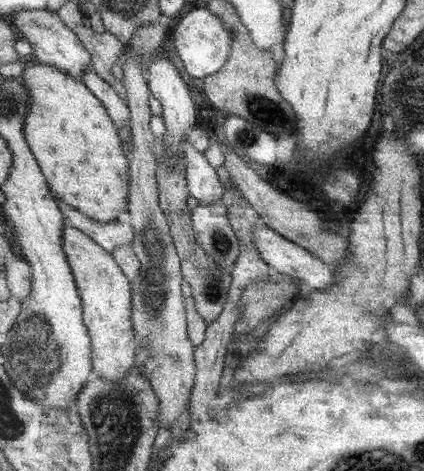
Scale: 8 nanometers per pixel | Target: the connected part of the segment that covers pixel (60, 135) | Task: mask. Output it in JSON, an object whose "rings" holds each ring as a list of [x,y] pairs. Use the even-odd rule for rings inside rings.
{"rings":[[[34,58],[29,59],[21,77],[25,88],[31,90],[31,105],[24,123],[25,140],[35,154],[54,195],[96,220],[113,222],[120,218],[126,219],[130,196],[128,147],[124,145],[120,130],[103,102],[86,84],[71,77],[65,70],[45,65]]]}

